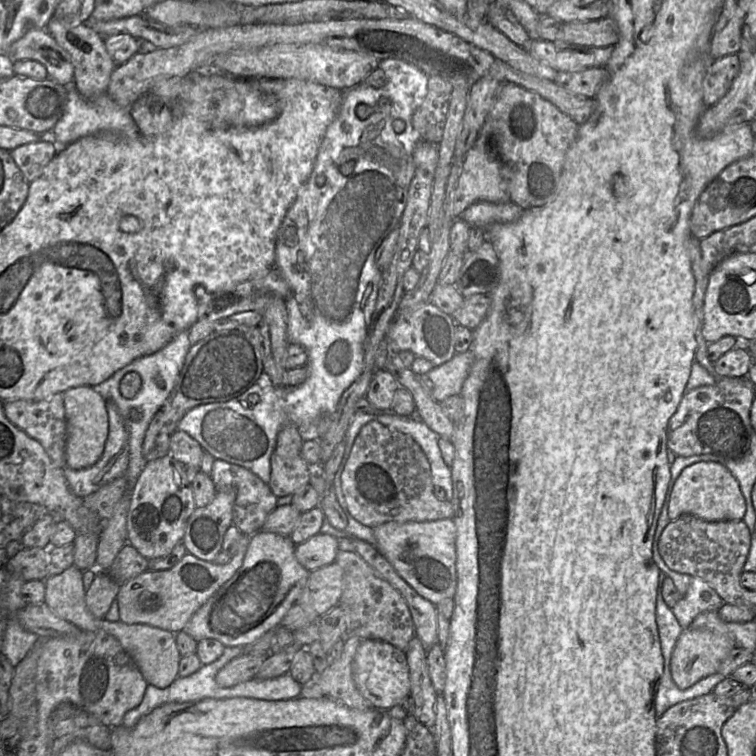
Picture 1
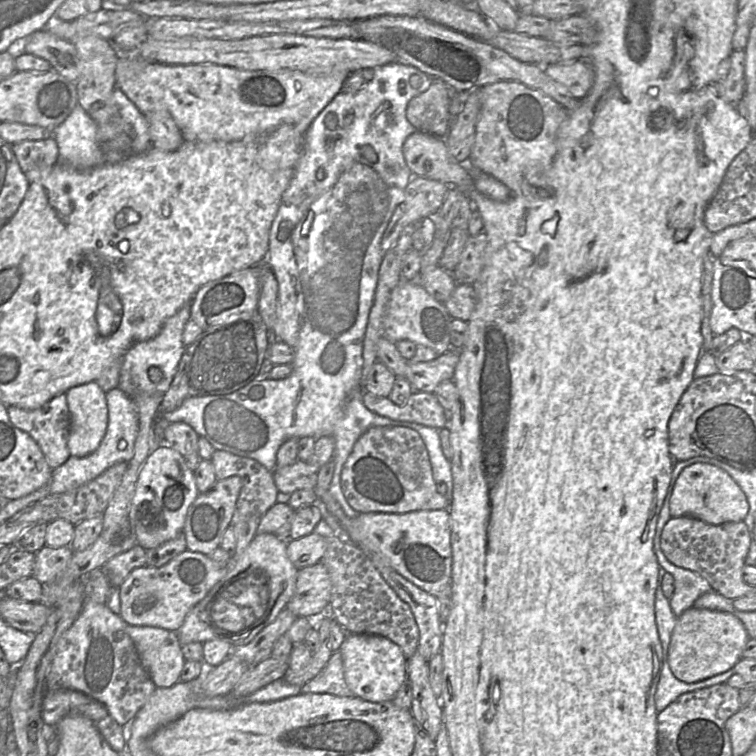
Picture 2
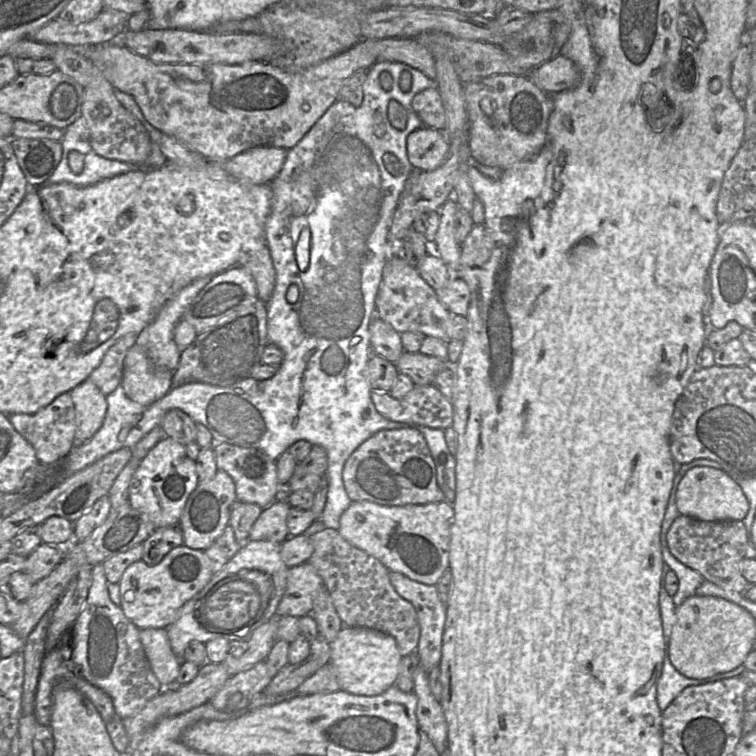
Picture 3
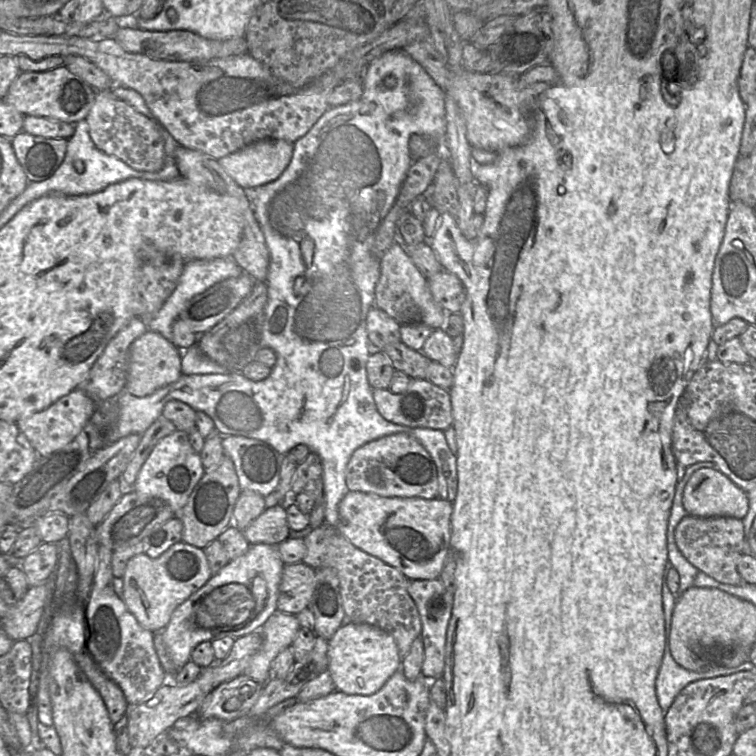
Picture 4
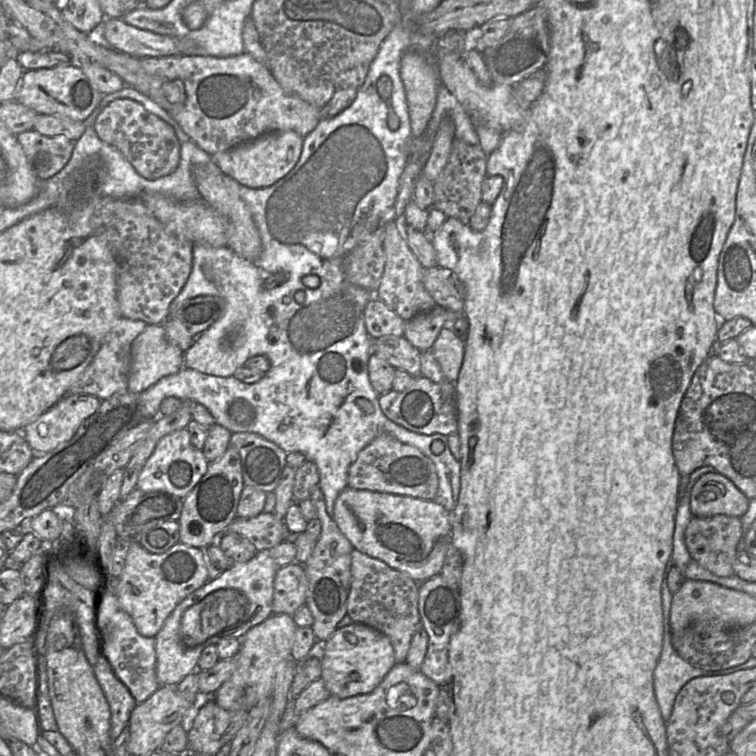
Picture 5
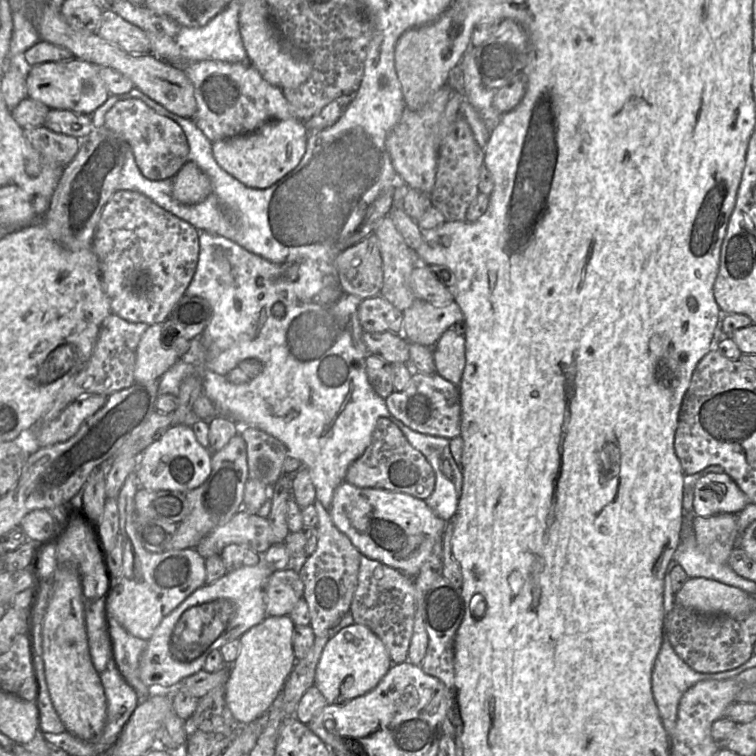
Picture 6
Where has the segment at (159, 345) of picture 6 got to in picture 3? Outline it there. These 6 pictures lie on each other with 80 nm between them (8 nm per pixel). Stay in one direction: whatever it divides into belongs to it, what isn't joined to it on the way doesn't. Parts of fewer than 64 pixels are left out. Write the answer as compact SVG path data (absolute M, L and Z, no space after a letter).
M134 344L127 352L121 384L129 399L147 406L172 388L173 372L153 365L143 348Z

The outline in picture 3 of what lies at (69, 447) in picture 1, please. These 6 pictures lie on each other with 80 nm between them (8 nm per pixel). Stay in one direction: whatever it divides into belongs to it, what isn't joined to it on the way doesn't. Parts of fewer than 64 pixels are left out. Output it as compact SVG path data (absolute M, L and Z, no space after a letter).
M90 380L70 392L76 415L74 446L89 441L101 427L108 408L106 396Z

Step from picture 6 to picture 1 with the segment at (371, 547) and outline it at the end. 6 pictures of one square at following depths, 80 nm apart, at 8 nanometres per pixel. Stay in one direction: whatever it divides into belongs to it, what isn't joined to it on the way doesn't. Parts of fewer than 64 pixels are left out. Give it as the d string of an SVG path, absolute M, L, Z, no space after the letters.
M450 518L423 522L386 522L374 528L377 550L389 561L401 576L420 596L438 604L445 598L453 598L456 592L456 535L455 523Z

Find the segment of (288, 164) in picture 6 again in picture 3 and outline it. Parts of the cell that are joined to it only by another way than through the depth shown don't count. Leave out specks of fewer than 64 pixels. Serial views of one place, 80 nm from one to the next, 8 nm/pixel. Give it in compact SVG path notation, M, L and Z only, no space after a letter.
M259 145L227 159L223 167L229 175L240 181L268 184L281 171L287 151L272 145Z

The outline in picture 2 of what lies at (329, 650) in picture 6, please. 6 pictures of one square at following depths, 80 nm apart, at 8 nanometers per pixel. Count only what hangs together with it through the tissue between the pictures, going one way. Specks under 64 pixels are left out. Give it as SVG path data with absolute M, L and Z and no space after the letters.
M347 633L339 652L344 678L355 697L368 702L391 701L407 679L407 660L401 648L388 638L372 634Z

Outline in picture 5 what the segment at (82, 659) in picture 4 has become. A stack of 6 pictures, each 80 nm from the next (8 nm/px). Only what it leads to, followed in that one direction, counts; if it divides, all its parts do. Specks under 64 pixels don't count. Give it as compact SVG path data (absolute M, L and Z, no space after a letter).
M101 653L92 668L109 705L111 740L114 741L128 725L131 712L137 702L128 688L117 678L110 663Z

